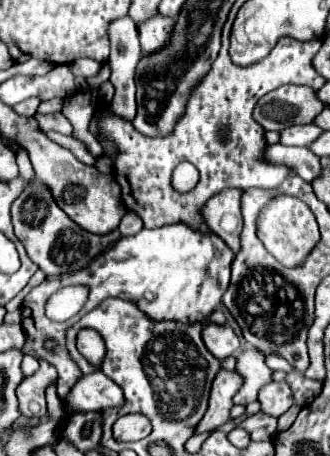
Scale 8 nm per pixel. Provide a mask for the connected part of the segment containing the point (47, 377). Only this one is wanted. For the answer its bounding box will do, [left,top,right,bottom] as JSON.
[17,363,57,417]

